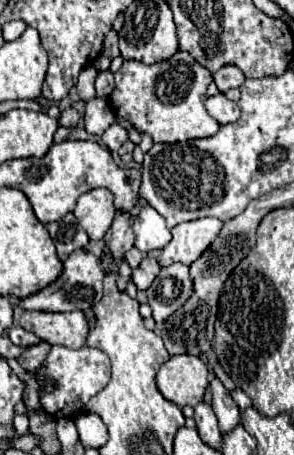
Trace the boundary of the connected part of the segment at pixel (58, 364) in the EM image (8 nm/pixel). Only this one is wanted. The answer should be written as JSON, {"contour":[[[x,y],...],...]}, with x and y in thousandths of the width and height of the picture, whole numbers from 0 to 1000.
{"contour":[[[190,756],[190,760],[177,760],[177,769],[156,782],[143,804],[150,804],[150,818],[170,826],[170,835],[190,844],[190,857],[177,866],[143,866],[136,888],[184,919],[231,919],[231,914],[286,901],[299,879],[327,862],[340,862],[374,835],[367,782],[347,769],[306,765],[306,760],[252,769],[252,765],[224,765],[224,760]]]}

